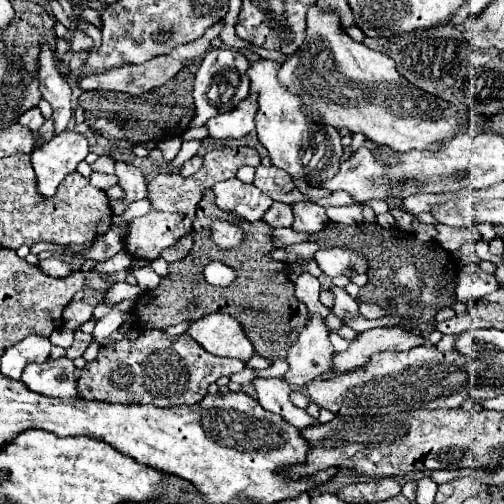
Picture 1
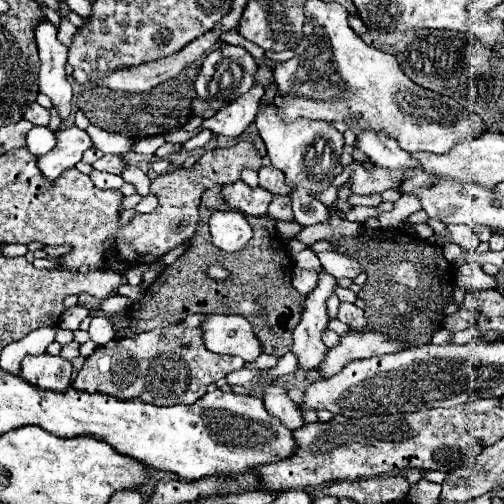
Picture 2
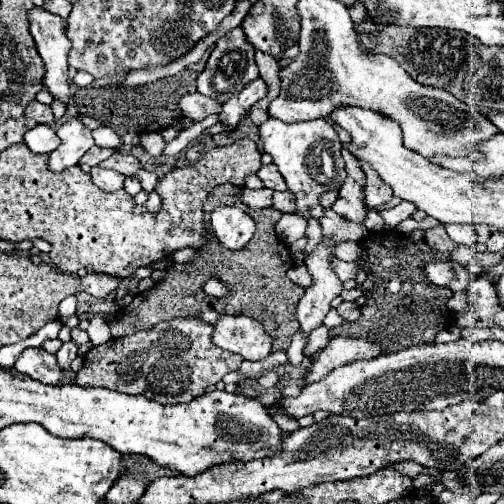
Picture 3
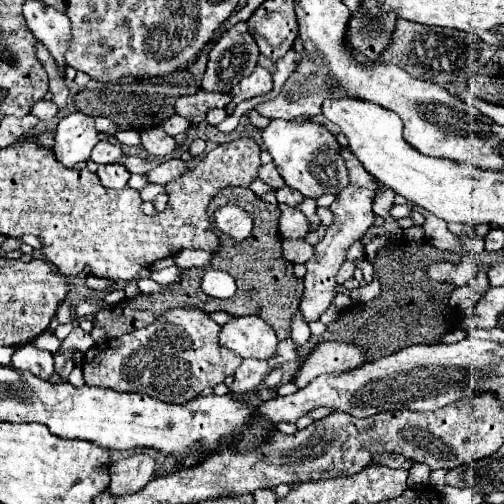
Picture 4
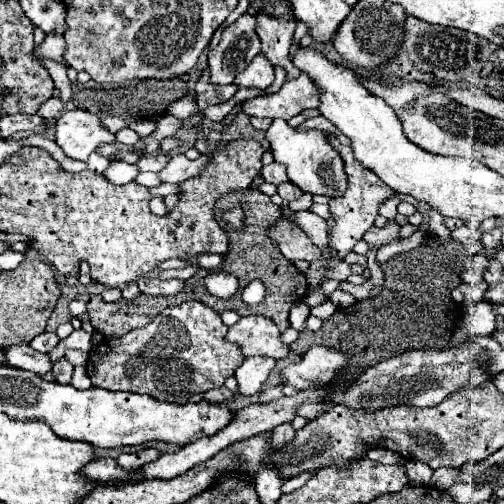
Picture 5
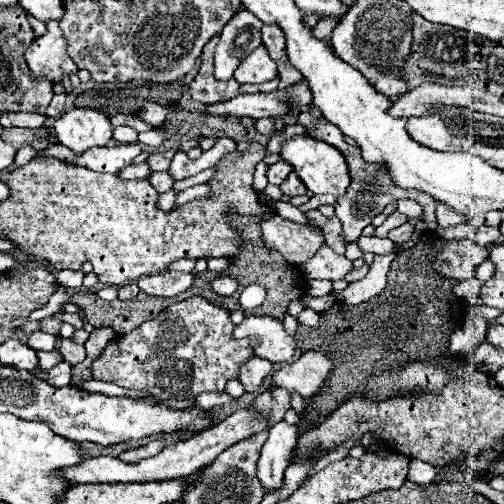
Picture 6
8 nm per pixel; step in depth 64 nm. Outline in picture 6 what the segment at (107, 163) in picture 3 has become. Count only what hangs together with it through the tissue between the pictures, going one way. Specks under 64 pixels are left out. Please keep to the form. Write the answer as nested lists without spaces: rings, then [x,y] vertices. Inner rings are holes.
[[[166,150],[166,152],[162,152],[162,154],[154,152],[154,154],[148,158],[148,164],[150,164],[152,170],[168,170],[174,154],[176,154],[176,150]]]

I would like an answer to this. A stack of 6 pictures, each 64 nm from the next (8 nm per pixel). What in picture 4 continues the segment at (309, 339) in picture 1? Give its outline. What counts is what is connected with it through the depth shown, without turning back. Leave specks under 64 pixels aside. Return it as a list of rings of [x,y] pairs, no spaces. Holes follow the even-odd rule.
[[[342,152],[342,158],[346,160],[346,168],[348,168],[348,176],[350,176],[350,184],[338,194],[338,200],[332,202],[330,210],[334,214],[334,222],[332,226],[328,228],[324,240],[316,246],[316,254],[312,256],[312,260],[306,262],[306,276],[304,276],[304,296],[302,296],[302,302],[300,302],[300,310],[306,318],[306,322],[312,322],[312,320],[318,320],[318,316],[332,304],[334,296],[336,296],[336,272],[340,268],[340,264],[346,260],[346,250],[358,242],[364,232],[374,224],[374,210],[372,210],[372,202],[376,198],[376,194],[380,192],[378,190],[378,184],[376,184],[376,178],[372,174],[368,174],[362,164],[356,160],[356,156],[352,156],[352,152]]]

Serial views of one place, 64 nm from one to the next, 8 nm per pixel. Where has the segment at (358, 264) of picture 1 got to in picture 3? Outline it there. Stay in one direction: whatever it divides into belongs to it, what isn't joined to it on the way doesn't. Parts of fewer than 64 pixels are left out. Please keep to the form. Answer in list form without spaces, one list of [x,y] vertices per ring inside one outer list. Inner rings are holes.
[[[338,260],[336,266],[334,266],[334,272],[336,272],[336,276],[342,282],[354,280],[356,278],[356,272],[358,272],[358,264],[356,262],[342,262],[342,260]]]

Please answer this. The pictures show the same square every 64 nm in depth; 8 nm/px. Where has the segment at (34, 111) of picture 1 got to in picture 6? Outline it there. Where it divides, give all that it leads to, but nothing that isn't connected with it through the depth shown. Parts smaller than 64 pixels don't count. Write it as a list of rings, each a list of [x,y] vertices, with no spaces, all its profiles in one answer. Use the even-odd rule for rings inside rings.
[[[62,92],[62,94],[54,94],[54,98],[52,98],[50,106],[48,106],[46,116],[58,118],[58,116],[62,114],[62,110],[64,110],[64,102],[66,102],[66,94],[64,94],[64,92]]]

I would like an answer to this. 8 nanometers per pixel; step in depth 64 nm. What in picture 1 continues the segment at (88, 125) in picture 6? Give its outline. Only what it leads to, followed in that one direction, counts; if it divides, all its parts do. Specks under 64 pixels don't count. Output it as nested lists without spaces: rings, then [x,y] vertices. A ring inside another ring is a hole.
[[[64,130],[56,134],[44,148],[34,150],[32,166],[36,170],[40,194],[54,196],[64,176],[74,172],[76,164],[82,162],[88,152],[88,138],[74,130]]]

